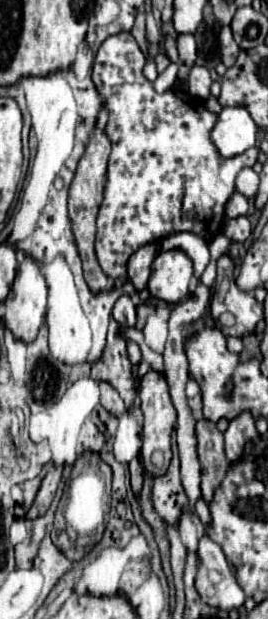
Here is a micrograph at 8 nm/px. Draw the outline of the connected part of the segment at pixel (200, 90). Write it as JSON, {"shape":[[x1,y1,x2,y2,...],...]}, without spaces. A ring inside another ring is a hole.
{"shape":[[194,65,190,75,188,75,188,85,190,85,190,95,206,99,210,95,210,71,206,67,198,67]]}

